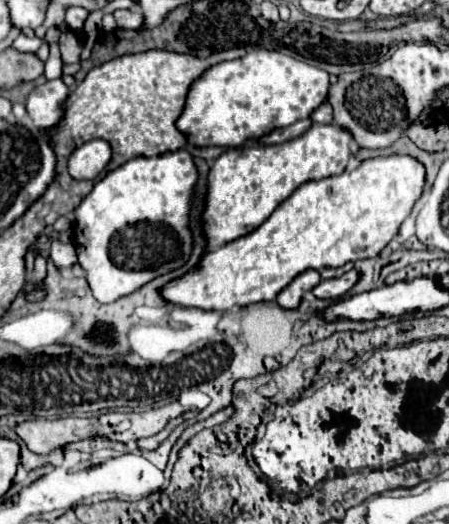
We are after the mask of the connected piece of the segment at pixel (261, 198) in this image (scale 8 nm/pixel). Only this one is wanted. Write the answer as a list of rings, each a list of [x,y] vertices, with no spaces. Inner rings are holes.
[[[313,123],[305,135],[281,145],[251,145],[223,151],[209,169],[205,207],[201,211],[207,249],[213,251],[255,231],[255,227],[259,227],[299,185],[311,179],[325,179],[343,173],[351,157],[349,141],[349,131],[337,125]]]

